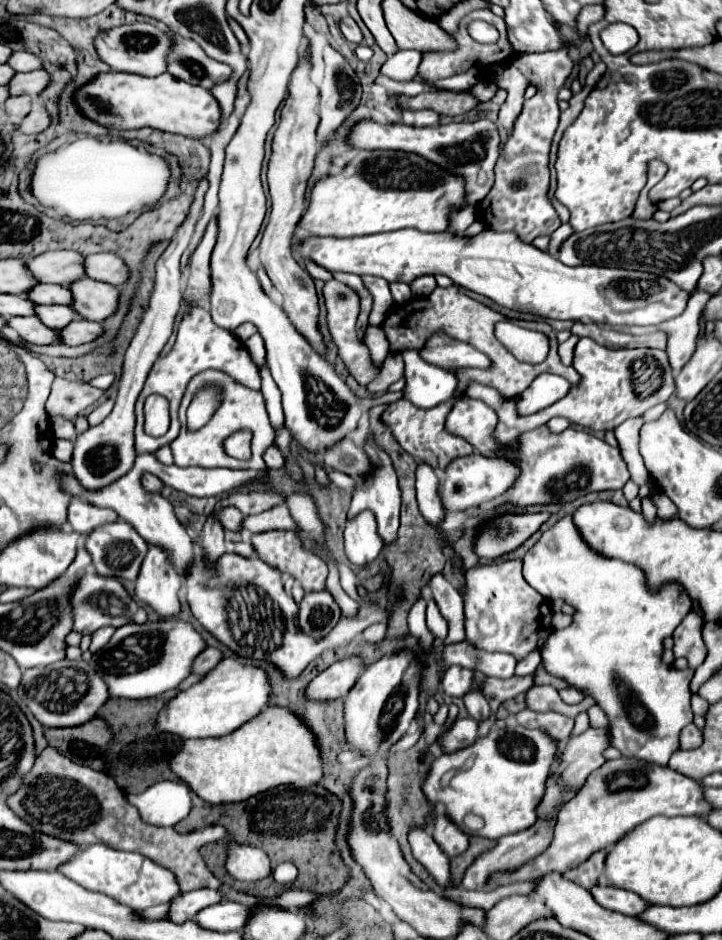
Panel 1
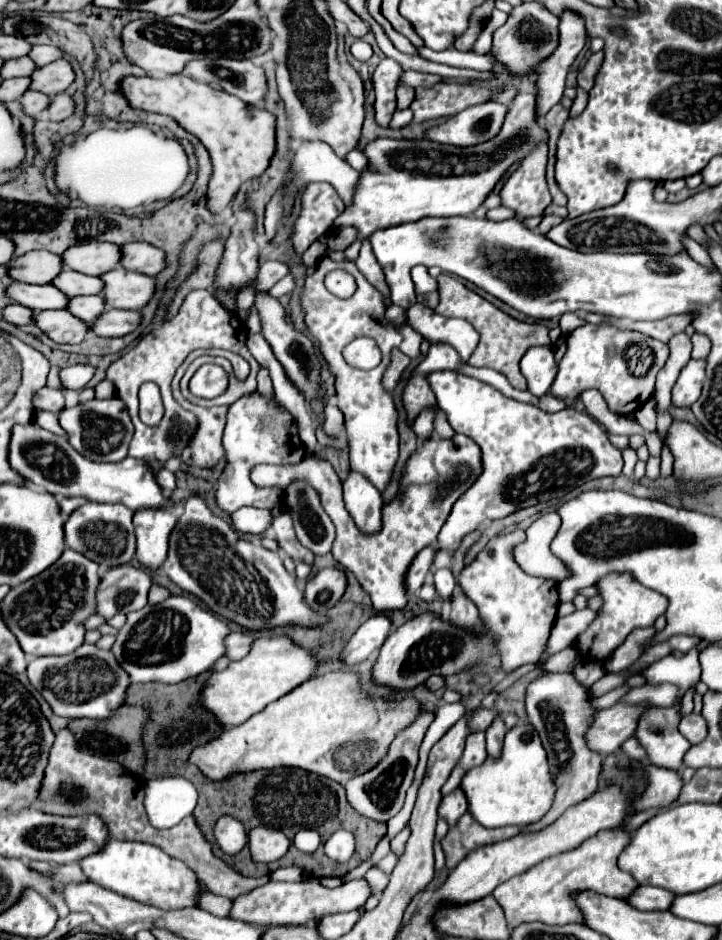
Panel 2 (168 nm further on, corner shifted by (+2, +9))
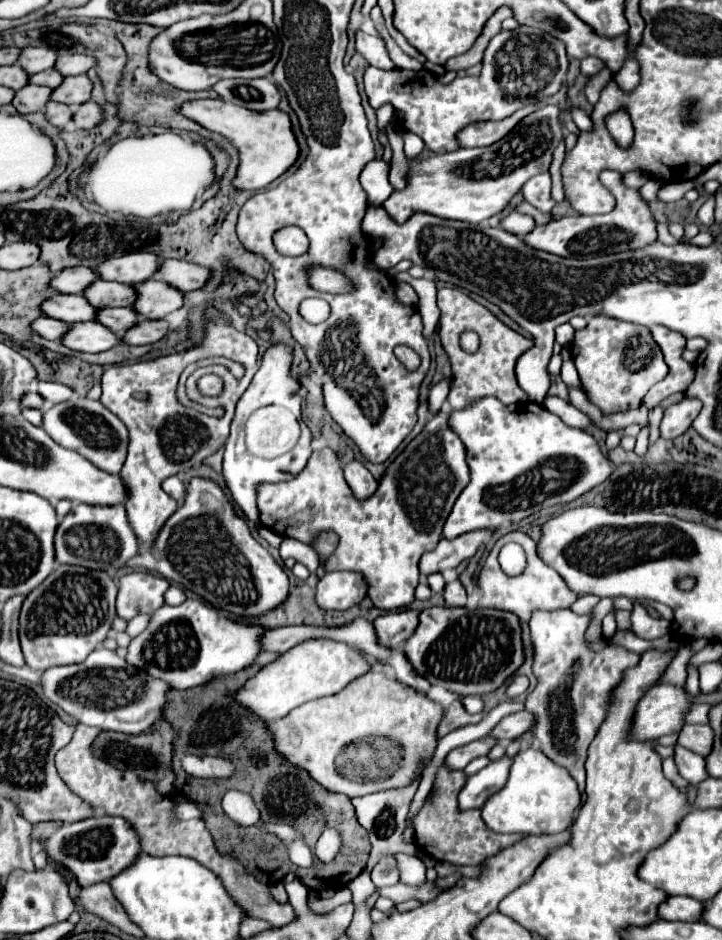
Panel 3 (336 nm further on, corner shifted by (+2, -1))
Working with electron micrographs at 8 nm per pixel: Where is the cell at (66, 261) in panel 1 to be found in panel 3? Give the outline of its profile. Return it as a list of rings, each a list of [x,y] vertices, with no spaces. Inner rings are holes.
[[[135,252],[125,254],[121,258],[111,258],[103,262],[97,272],[103,280],[117,280],[127,284],[141,284],[149,278],[153,278],[159,270],[159,258],[151,252]]]

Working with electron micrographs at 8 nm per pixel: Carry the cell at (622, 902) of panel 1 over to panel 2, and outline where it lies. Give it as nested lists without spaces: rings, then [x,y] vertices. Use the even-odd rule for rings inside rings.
[[[639,886],[633,890],[633,894],[627,898],[627,902],[639,910],[667,910],[673,902],[675,894],[665,888],[655,886]]]

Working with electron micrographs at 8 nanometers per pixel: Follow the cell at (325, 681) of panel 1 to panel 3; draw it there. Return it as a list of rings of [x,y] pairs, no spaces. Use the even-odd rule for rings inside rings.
[[[395,610],[379,616],[373,624],[375,624],[379,644],[399,650],[403,648],[407,638],[415,632],[417,622],[419,622],[417,610]]]

